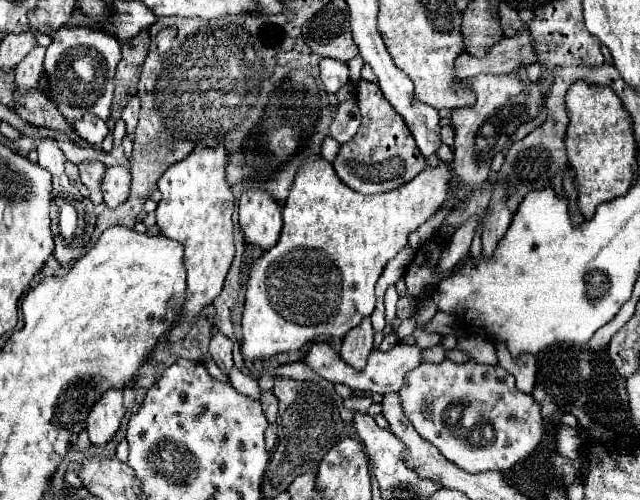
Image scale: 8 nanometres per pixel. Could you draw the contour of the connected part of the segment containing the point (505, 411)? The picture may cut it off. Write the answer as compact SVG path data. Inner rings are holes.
M449 358L439 364L423 362L405 374L399 396L403 412L417 434L429 440L449 462L473 474L509 470L513 464L535 452L545 432L541 406L531 394L519 392L513 376L499 366L477 364L473 360L455 364ZM481 418L483 446L475 446L471 434Z

